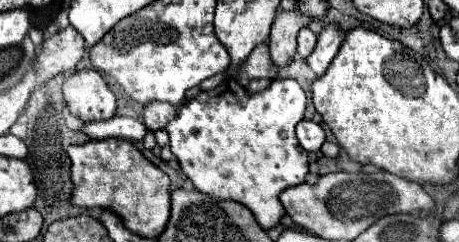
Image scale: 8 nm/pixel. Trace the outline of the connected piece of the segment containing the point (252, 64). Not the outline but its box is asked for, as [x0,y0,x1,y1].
[237,43,279,87]

